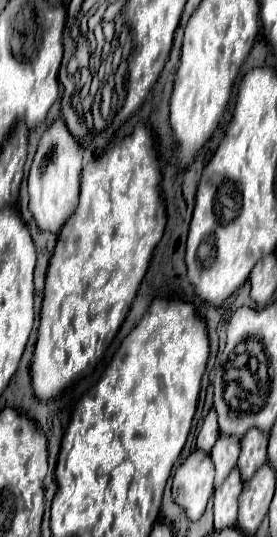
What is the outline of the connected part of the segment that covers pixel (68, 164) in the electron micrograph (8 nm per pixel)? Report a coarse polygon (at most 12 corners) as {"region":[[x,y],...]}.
{"region":[[62,117],[28,175],[30,213],[58,233],[78,203],[82,145]]}

